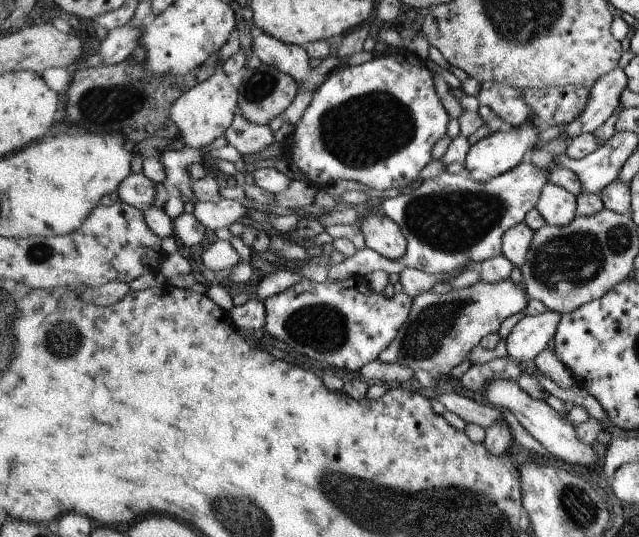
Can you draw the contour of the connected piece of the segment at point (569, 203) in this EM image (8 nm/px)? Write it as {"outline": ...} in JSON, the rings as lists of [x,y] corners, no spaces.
{"outline":[[[547,183],[541,190],[536,208],[542,213],[547,224],[563,227],[577,217],[577,195],[559,184]]]}

